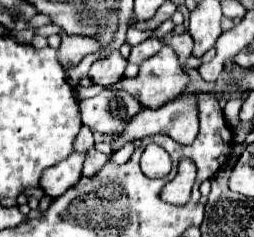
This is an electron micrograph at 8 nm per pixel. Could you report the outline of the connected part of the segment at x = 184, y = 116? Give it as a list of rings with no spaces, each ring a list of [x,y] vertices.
[[[189,95],[189,99],[177,97],[159,109],[141,109],[141,113],[135,115],[135,119],[131,119],[111,143],[113,153],[123,145],[133,143],[135,139],[143,139],[155,133],[165,133],[183,145],[191,143],[197,137],[195,125],[199,123],[195,103],[197,99]]]

